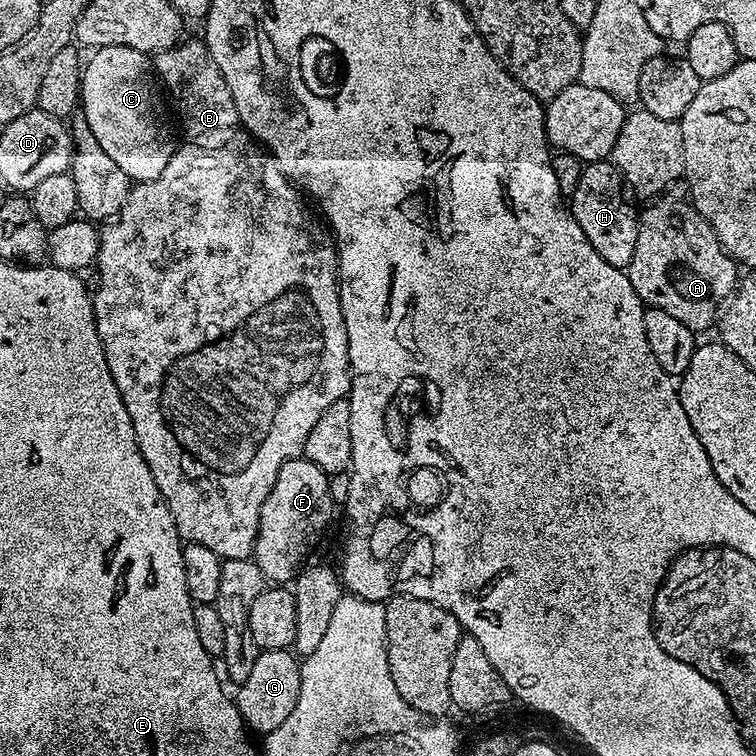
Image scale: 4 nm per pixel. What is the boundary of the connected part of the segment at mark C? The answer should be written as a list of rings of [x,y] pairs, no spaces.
[[[106,46],[105,48],[97,48],[91,53],[92,57],[87,57],[86,63],[82,68],[82,77],[80,79],[80,104],[82,105],[82,114],[84,119],[90,126],[94,138],[98,138],[98,144],[102,146],[102,150],[106,150],[106,154],[110,154],[110,158],[114,158],[114,162],[121,170],[126,170],[126,174],[134,182],[143,182],[145,180],[156,180],[158,174],[162,174],[162,170],[166,170],[166,166],[170,162],[170,158],[178,147],[177,141],[172,141],[172,132],[168,129],[168,116],[164,113],[165,93],[162,91],[161,85],[158,83],[157,73],[154,71],[154,64],[150,61],[149,53],[139,52],[138,50],[130,50],[130,46]]]

